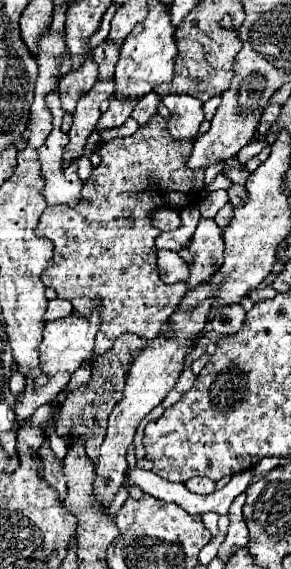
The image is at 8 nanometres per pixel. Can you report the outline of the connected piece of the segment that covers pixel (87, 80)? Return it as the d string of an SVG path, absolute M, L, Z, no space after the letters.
M88 57L86 63L78 71L66 73L58 85L58 93L60 93L64 113L72 115L78 99L86 91L90 91L90 87L94 87L96 81L98 81L98 65L92 61L92 57Z

